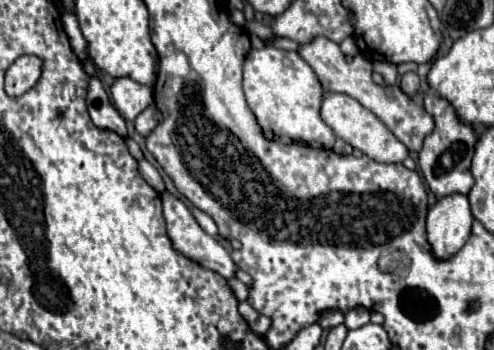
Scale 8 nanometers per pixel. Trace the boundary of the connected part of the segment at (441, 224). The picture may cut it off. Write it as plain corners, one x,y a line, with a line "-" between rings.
465,194
437,198
427,214
427,238
437,258
453,256
471,234
471,204

